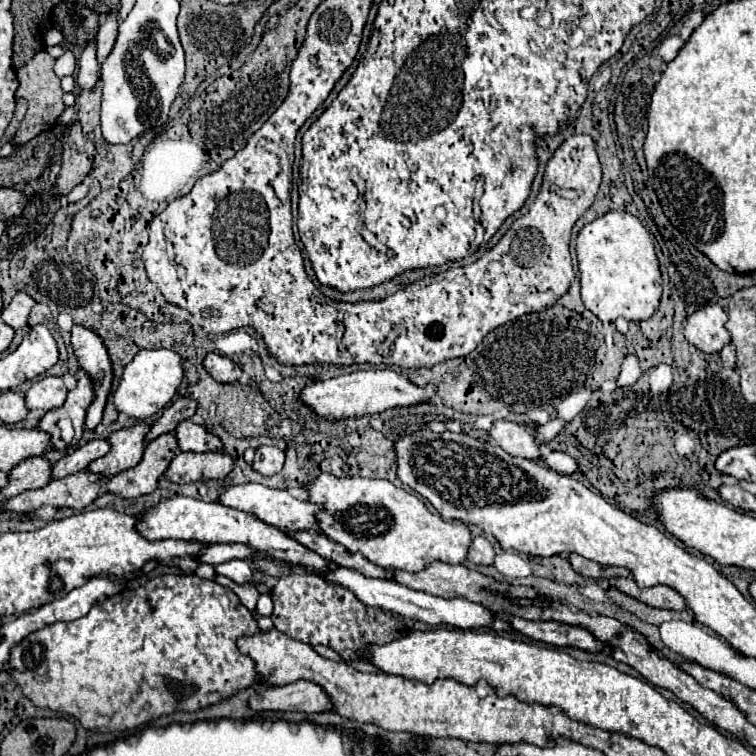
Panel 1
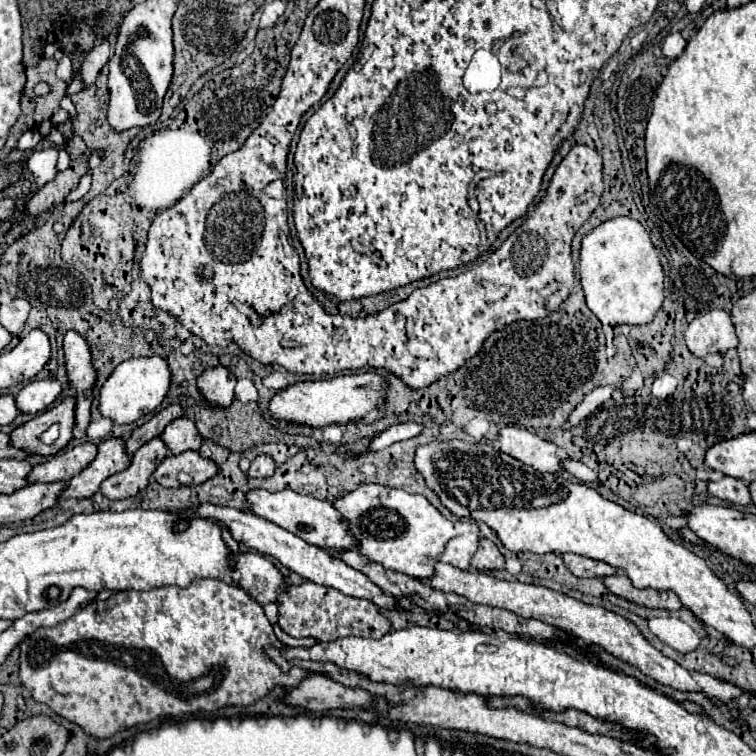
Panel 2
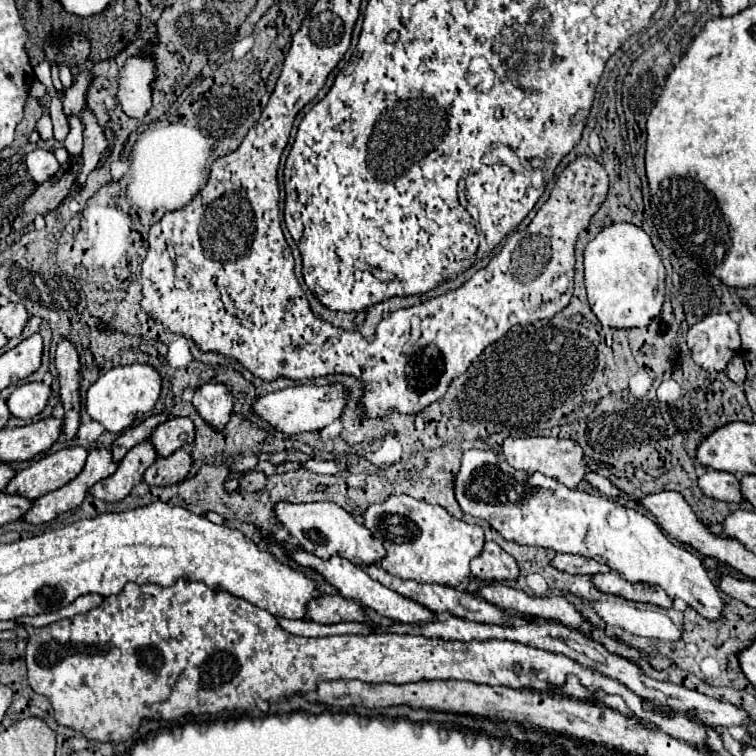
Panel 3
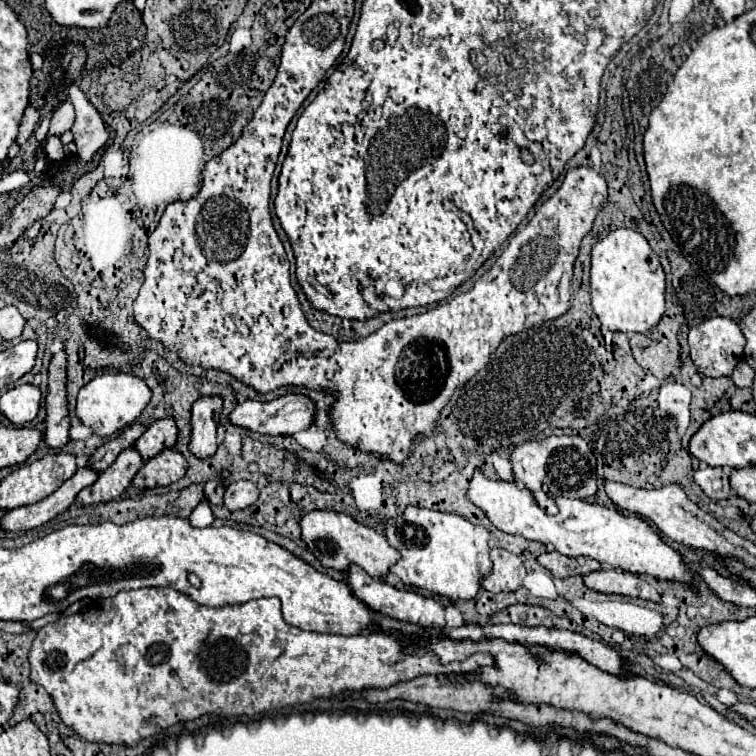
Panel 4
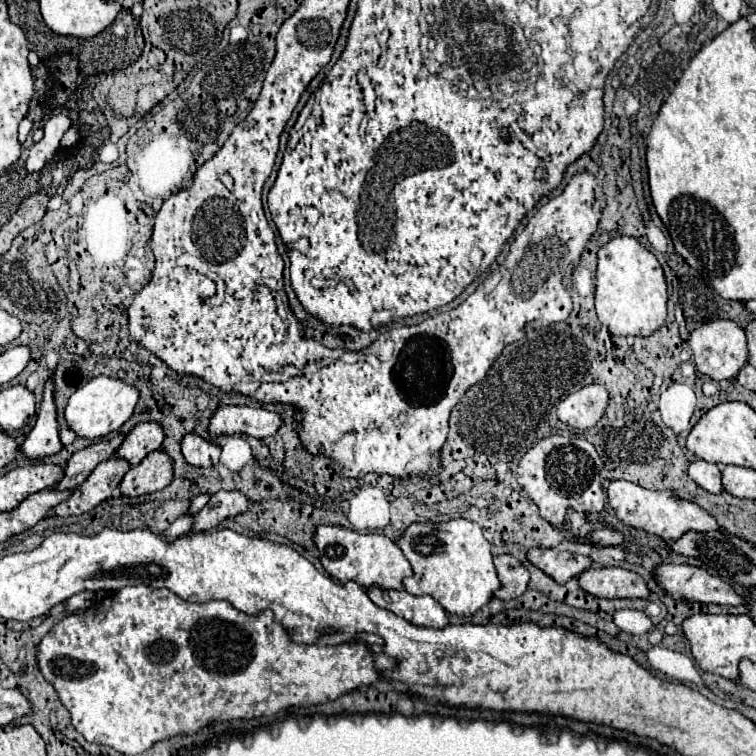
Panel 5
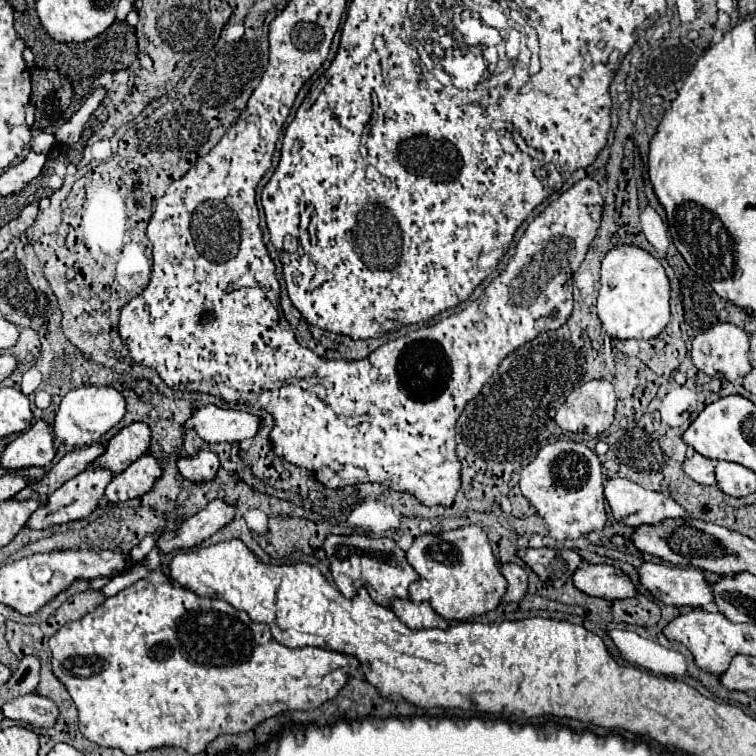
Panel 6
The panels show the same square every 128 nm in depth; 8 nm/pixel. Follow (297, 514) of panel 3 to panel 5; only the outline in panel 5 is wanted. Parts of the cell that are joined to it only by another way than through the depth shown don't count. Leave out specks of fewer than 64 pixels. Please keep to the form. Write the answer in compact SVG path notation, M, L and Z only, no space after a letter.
M318 526L314 544L320 550L320 562L340 584L354 580L362 588L378 586L382 590L402 590L402 580L412 576L412 566L396 542L382 534L360 534L342 526Z

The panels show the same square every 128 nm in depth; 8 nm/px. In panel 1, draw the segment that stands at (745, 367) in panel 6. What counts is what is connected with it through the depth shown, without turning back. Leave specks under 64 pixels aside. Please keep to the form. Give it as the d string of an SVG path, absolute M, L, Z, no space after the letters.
M718 304L704 306L688 316L684 336L692 346L700 348L700 352L720 352L720 348L732 340L730 332L726 330L726 320L728 314Z

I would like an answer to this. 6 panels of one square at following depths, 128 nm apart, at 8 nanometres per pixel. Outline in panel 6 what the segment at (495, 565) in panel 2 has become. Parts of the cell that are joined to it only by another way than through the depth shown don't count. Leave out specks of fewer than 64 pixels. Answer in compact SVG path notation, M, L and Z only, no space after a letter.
M504 564L500 570L502 570L502 576L508 580L508 590L502 596L502 602L520 602L528 588L526 572L516 564Z

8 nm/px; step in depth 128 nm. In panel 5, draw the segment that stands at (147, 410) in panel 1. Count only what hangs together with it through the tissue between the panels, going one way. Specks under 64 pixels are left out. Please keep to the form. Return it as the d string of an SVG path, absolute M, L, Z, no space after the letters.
M98 376L92 378L88 384L78 388L66 404L64 418L68 428L86 440L96 440L102 438L114 430L118 430L134 412L134 406L138 402L138 390L128 386L124 380L114 380L108 376Z

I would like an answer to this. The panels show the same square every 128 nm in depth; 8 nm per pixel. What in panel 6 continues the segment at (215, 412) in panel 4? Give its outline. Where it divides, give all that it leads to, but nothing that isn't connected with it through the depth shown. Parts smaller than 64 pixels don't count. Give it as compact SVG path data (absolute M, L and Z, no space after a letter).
M200 450L192 458L180 458L178 460L178 470L180 470L182 478L192 482L192 484L212 482L216 478L218 468L220 468L218 456L214 452L208 452L208 450Z

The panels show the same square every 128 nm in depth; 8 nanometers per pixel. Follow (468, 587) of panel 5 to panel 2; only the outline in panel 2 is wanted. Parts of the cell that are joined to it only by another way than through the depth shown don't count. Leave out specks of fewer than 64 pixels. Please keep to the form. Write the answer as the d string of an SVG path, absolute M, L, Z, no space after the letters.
M364 484L358 490L336 498L334 506L348 520L350 530L360 540L358 550L384 568L430 580L436 562L448 562L460 570L470 568L470 558L478 548L478 526L472 520L450 520L438 512L424 496L380 484Z

